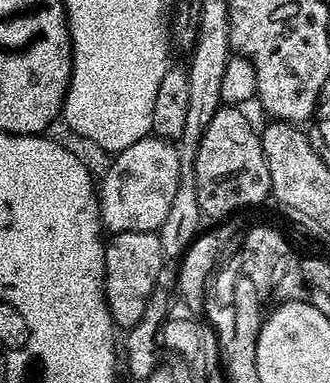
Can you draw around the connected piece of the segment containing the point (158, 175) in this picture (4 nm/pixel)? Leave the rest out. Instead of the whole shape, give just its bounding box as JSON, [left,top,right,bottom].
[98,134,180,234]

